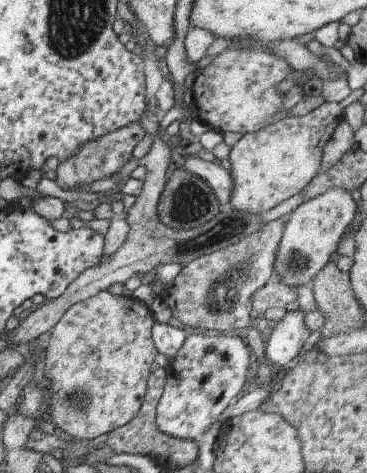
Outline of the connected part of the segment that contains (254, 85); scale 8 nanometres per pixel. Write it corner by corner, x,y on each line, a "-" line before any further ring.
224,39
224,52
216,55
211,64
198,72
191,86
197,119
210,129
220,132
251,133
265,127
281,105
281,95
274,89
276,82
284,79
289,66
282,59
262,51
266,44
252,39

